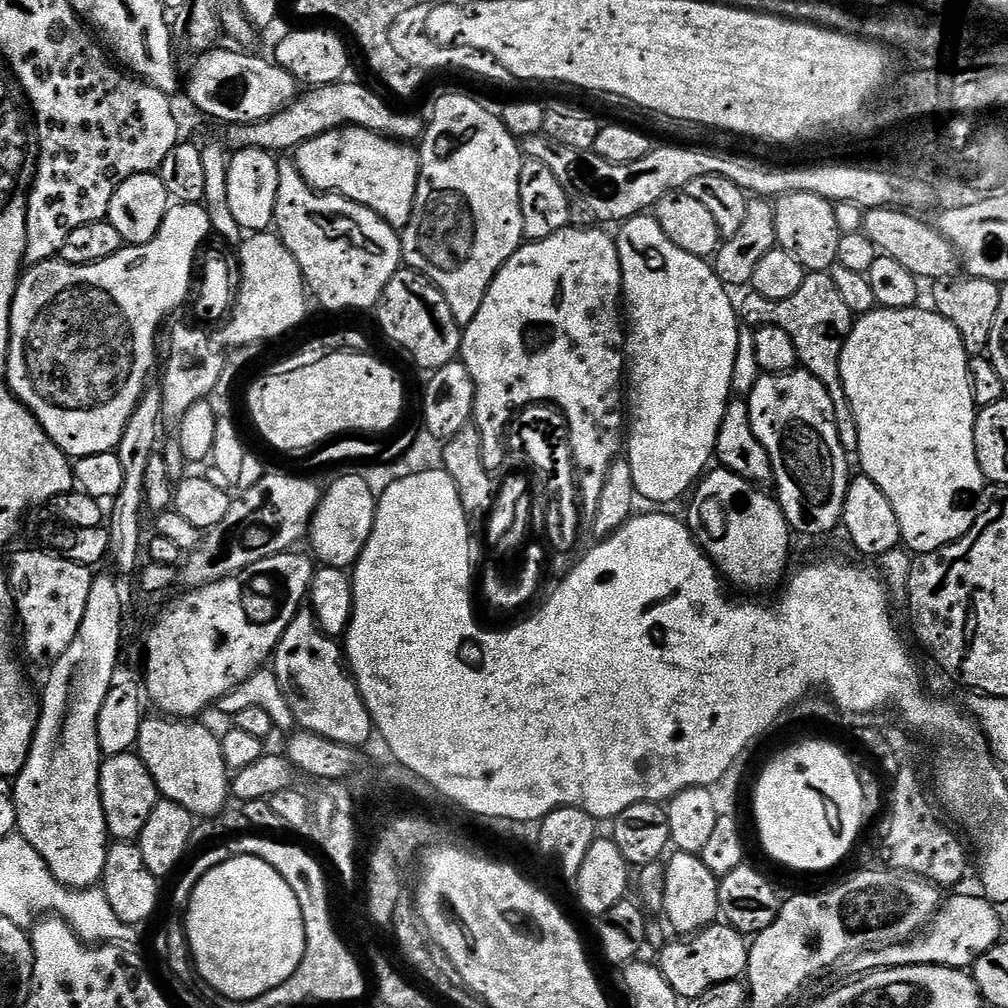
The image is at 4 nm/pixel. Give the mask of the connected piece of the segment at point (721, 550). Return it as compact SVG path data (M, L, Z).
M723 466L714 468L695 485L691 497L692 509L686 515L686 523L692 539L704 549L731 587L733 584L748 592L756 592L759 588L779 589L789 571L788 551L794 539L779 499L772 494L767 496L757 485Z

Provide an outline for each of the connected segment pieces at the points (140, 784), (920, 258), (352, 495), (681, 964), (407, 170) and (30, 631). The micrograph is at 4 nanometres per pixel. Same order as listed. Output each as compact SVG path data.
M131 751L107 757L101 763L100 797L109 837L116 842L132 842L140 837L150 814L154 814L158 793L150 770L146 770L139 755Z
M895 207L870 208L864 213L863 233L874 242L874 246L885 256L898 258L906 270L928 282L944 279L953 271L952 263L957 263L958 256L952 243L940 232L939 227L919 220L911 211L897 210Z
M363 475L340 476L321 495L320 504L312 515L312 523L308 525L307 543L312 543L311 555L321 565L329 568L351 569L357 558L362 554L370 534L374 530L374 518L376 517L377 497L370 492L369 486L364 481Z
M717 922L687 938L676 938L673 944L665 943L658 952L658 967L681 1001L687 1002L706 994L710 986L741 979L748 971L748 945L745 933L727 922Z
M339 128L318 138L310 138L295 149L294 159L302 178L317 192L335 192L338 196L350 198L374 210L374 214L397 230L402 230L410 222L420 177L420 158L415 147L399 140L389 140L387 136L379 136L365 128Z
M48 550L40 552L20 552L12 560L12 572L7 573L9 585L16 601L19 623L24 623L24 648L36 660L55 662L59 656L66 654L78 626L82 626L82 614L86 614L86 598L90 598L90 586L94 572L87 564L70 562Z

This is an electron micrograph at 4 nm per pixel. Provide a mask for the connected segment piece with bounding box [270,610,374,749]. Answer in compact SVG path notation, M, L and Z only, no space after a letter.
M301 610L286 626L286 634L282 634L270 664L303 731L358 749L363 749L364 743L374 736L372 715L346 667L346 653L333 637L321 632L311 610Z

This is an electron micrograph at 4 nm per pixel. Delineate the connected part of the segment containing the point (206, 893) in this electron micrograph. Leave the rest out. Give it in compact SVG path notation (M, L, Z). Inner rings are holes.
M232 856L203 876L188 900L182 923L197 977L225 1000L253 1000L282 986L298 970L306 950L304 915L294 890L286 886L286 878L274 866L253 856Z

